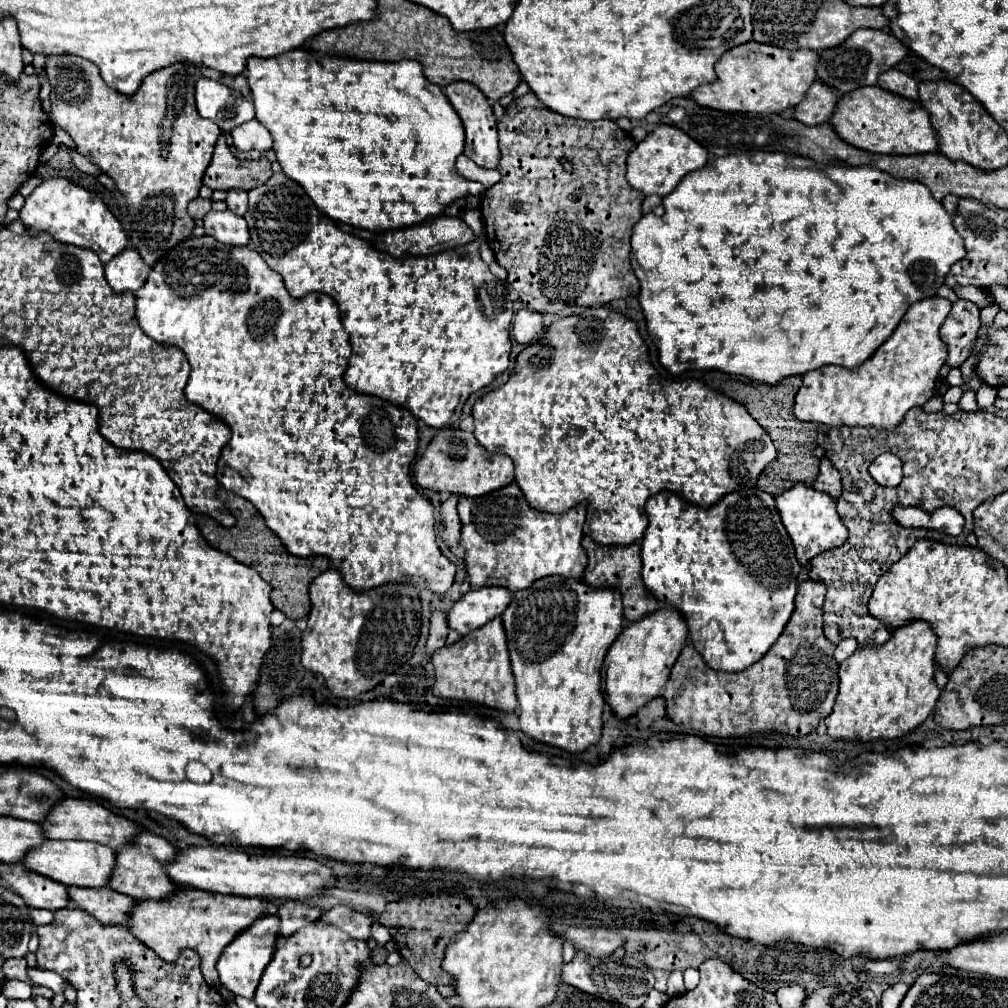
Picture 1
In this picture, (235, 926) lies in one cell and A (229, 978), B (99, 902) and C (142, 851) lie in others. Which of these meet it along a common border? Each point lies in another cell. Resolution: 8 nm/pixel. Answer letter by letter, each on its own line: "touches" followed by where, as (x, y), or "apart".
A: touches (230, 943)
B: touches (129, 912)
C: touches (160, 899)

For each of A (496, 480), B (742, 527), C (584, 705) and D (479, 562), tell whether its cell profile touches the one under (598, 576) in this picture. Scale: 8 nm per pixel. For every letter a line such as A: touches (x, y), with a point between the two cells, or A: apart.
A: apart
B: touches (642, 577)
C: touches (609, 587)
D: touches (586, 556)

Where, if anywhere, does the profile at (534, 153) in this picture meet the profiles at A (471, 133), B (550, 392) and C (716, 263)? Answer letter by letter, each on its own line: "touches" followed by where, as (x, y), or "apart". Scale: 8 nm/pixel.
A: touches (499, 144)
B: touches (594, 305)
C: touches (631, 256)

